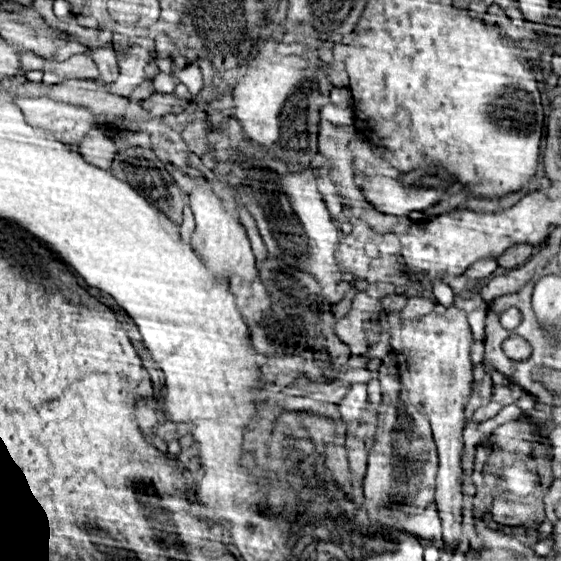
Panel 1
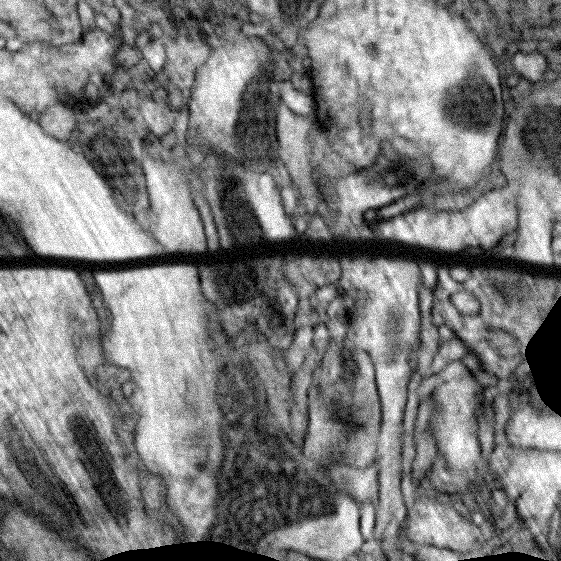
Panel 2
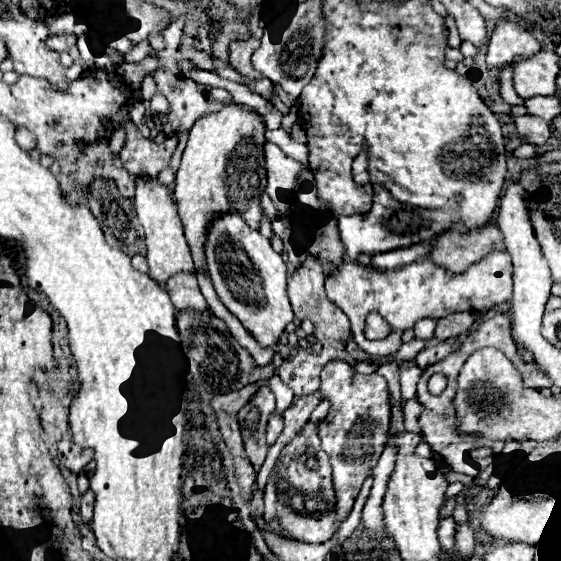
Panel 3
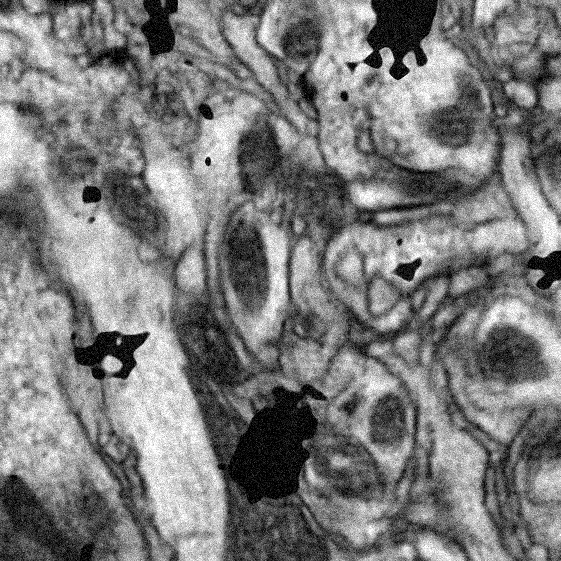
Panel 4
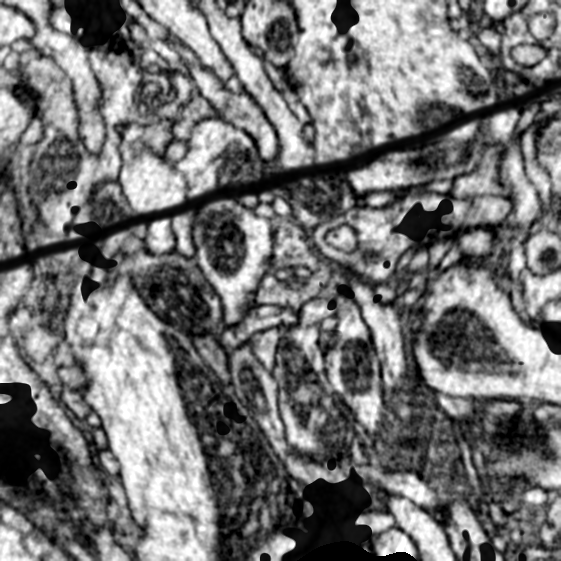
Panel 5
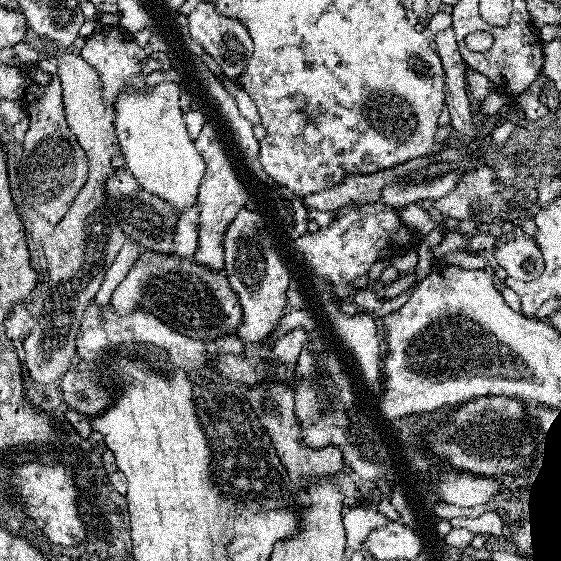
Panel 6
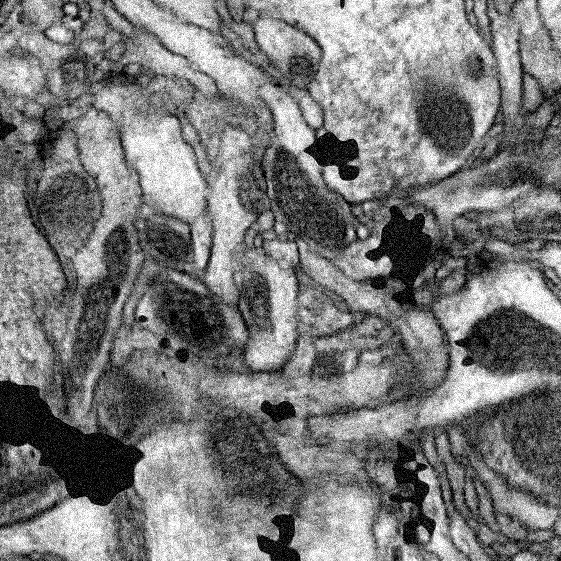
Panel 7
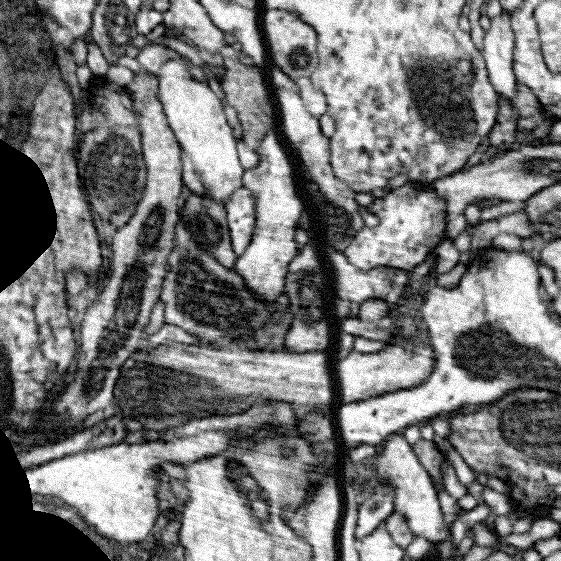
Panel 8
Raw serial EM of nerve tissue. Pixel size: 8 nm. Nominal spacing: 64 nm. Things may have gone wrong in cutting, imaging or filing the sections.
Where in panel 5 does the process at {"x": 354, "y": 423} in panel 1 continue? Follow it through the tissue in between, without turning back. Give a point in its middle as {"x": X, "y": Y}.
{"x": 265, "y": 343}

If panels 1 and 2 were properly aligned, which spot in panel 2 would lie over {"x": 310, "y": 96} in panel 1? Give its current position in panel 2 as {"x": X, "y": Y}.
{"x": 272, "y": 81}

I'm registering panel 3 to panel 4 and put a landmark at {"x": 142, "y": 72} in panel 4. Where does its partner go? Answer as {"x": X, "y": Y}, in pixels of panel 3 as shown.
{"x": 138, "y": 89}

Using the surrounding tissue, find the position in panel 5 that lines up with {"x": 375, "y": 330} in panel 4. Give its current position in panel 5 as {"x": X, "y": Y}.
{"x": 359, "y": 279}

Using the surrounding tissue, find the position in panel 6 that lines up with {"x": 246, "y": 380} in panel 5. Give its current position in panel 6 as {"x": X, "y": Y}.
{"x": 261, "y": 385}

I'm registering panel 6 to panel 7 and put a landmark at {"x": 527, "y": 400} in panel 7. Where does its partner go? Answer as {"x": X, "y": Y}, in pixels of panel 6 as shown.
{"x": 467, "y": 402}

